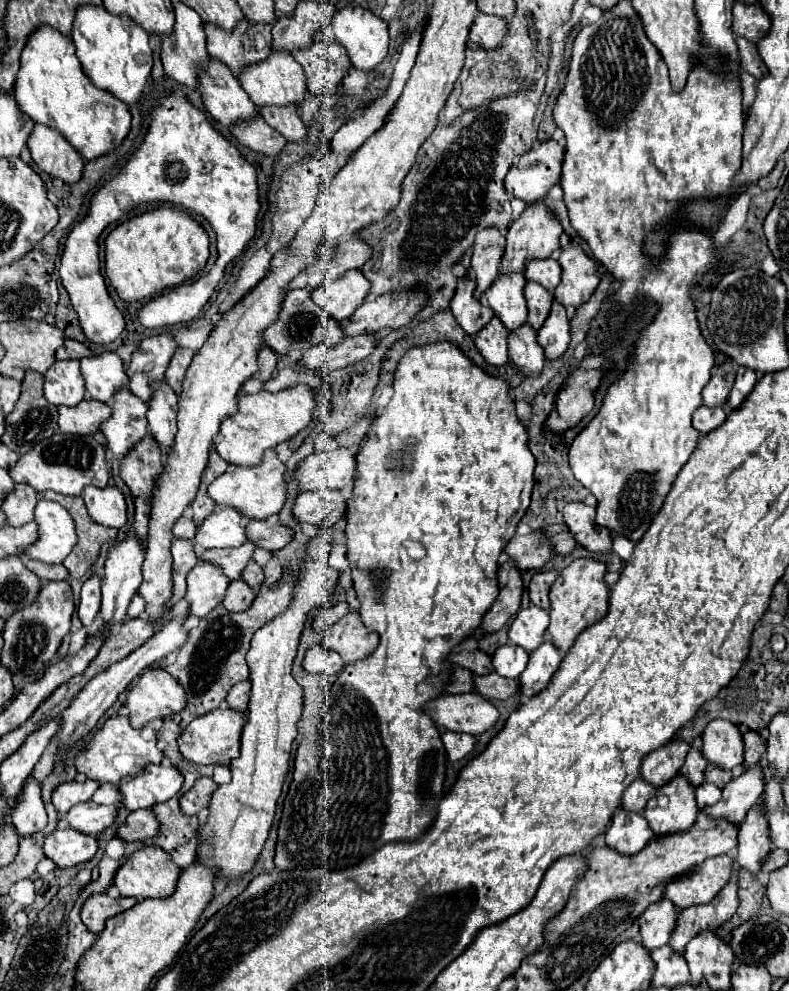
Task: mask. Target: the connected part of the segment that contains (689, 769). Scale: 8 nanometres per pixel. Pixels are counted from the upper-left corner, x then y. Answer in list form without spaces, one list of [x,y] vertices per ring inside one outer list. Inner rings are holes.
[[[691,749],[689,751],[689,757],[687,757],[687,761],[685,761],[685,765],[681,767],[681,775],[693,785],[693,787],[699,787],[703,781],[705,781],[705,777],[703,777],[703,769],[707,767],[707,761],[705,761],[705,757],[701,755],[701,751],[697,751],[697,749]]]

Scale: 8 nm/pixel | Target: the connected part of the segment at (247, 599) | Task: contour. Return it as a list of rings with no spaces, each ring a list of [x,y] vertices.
[[[237,579],[237,581],[231,581],[223,605],[225,605],[227,611],[241,613],[241,611],[247,611],[253,605],[253,601],[255,601],[253,589],[245,581]]]

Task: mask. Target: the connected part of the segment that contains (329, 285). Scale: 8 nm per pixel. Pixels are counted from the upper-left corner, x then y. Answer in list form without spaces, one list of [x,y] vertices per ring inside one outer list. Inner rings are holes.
[[[355,269],[337,281],[325,281],[313,291],[313,301],[321,305],[333,319],[349,319],[371,291],[371,281],[363,271]]]

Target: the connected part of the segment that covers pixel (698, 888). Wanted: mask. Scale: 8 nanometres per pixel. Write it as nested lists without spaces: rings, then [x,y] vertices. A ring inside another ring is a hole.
[[[727,855],[711,857],[689,873],[671,881],[665,889],[665,897],[671,899],[679,909],[697,903],[709,903],[729,883],[733,877],[733,867],[735,859]]]

